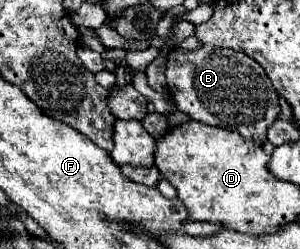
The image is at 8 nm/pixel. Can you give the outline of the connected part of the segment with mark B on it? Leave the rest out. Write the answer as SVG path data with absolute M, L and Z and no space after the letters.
M189 37L167 55L165 77L177 109L191 119L239 131L259 145L267 143L267 129L279 117L281 109L273 83L255 59L225 47L201 45L197 37Z

